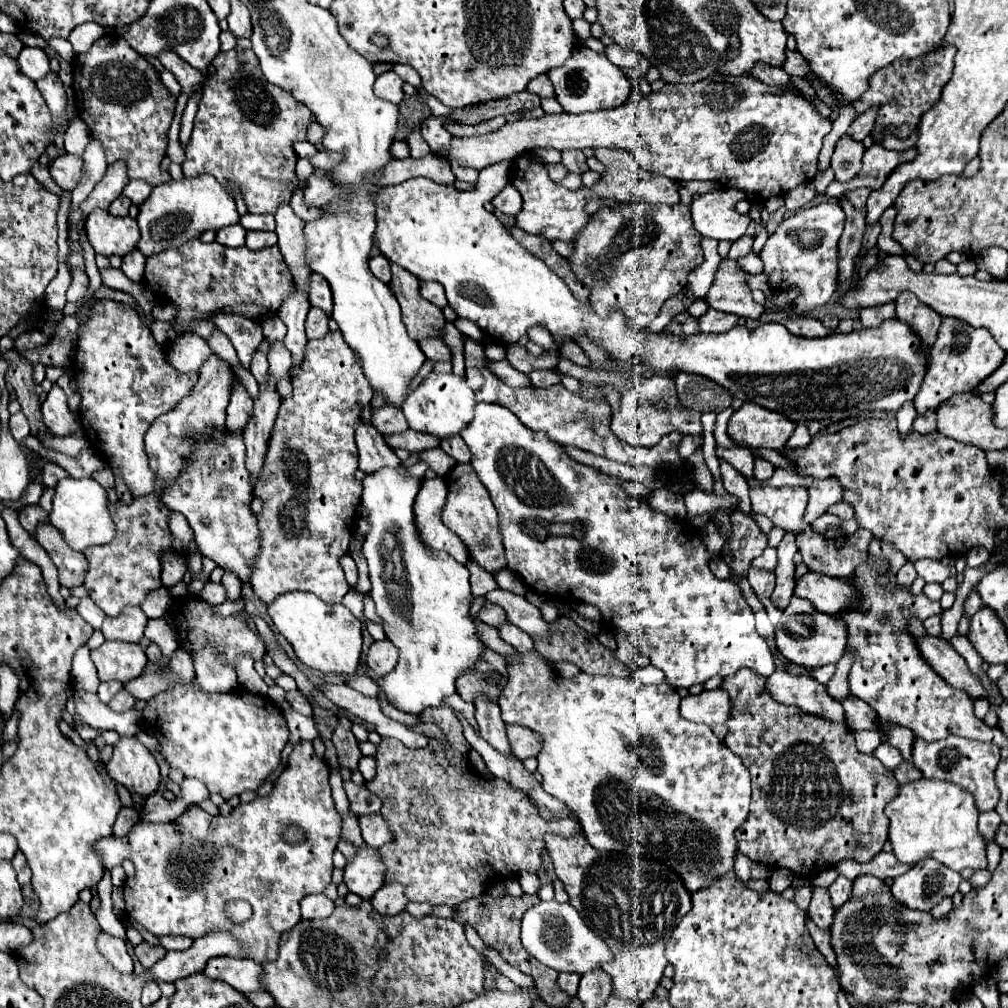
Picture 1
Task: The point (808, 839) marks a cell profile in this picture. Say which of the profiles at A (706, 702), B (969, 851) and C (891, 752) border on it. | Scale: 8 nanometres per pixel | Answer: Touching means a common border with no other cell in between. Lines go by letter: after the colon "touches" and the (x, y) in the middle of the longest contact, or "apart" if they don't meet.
A: touches (730, 702)
B: touches (886, 814)
C: touches (881, 762)

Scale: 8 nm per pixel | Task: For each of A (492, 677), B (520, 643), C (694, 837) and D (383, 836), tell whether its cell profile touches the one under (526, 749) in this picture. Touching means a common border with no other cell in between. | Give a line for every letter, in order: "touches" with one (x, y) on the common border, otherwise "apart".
A: apart
B: apart
C: touches (532, 731)
D: apart

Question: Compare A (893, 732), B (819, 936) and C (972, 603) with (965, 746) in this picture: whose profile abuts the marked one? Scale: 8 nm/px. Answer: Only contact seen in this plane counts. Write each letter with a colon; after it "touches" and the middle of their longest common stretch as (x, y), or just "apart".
A: touches (911, 750)
B: apart
C: apart

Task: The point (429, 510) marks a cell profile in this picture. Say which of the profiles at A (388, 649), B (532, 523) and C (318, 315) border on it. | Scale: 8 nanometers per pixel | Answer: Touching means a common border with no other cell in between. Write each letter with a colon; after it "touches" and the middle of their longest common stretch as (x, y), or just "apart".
A: apart
B: apart
C: apart

